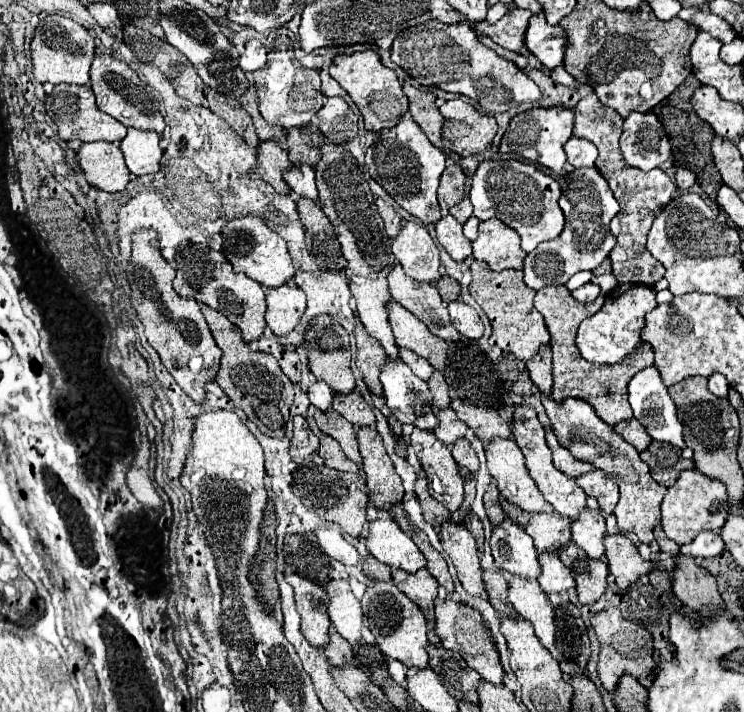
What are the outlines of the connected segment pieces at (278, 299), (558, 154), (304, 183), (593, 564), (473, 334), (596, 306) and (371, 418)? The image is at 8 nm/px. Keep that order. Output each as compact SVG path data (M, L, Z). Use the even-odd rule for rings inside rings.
M281 285L267 289L267 325L279 337L289 335L305 311L305 293L297 285Z
M533 107L525 113L519 113L511 119L503 139L501 139L501 153L513 153L521 159L527 159L531 163L543 165L551 169L553 173L563 173L563 167L567 163L567 155L563 151L563 143L571 139L573 131L573 111L571 109L561 109L561 107Z
M293 167L285 173L285 181L287 185L305 199L317 201L319 199L319 191L315 187L315 171L311 167Z
M569 543L559 553L561 561L573 571L577 581L577 595L583 605L593 605L607 589L609 567L601 559L589 559L575 543Z
M451 301L447 309L451 315L451 323L457 327L459 333L463 333L469 339L481 339L483 321L471 305L467 305L463 301Z
M547 287L545 291L537 291L533 303L535 303L535 309L545 317L545 325L547 325L547 329L551 333L553 377L555 377L553 399L557 403L565 401L567 397L583 399L611 427L615 423L623 421L623 419L633 417L629 401L627 401L627 385L629 385L631 377L635 373L639 373L645 365L653 365L653 347L651 345L649 347L641 345L625 363L615 363L615 365L595 365L595 363L589 363L577 351L575 335L577 335L577 327L581 325L581 321L601 309L601 305L605 303L605 295L601 293L593 303L583 305L583 303L573 299L573 295L571 295L571 291L567 287Z
M353 391L349 395L335 395L333 409L343 415L349 423L353 423L355 429L375 427L375 413L371 405L359 395L359 391Z

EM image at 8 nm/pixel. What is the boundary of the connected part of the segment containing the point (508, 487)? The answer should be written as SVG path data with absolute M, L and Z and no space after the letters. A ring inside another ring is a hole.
M495 439L493 443L489 443L485 447L485 453L487 453L487 469L489 473L497 479L497 487L501 491L501 495L517 505L519 509L531 513L531 515L539 515L539 513L553 513L553 507L543 499L541 491L537 489L535 481L531 479L529 471L527 471L527 465L525 465L525 457L521 453L521 449L517 447L515 441L509 441L509 439Z

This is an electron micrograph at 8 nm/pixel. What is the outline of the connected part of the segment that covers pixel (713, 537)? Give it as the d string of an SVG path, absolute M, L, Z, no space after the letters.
M705 531L701 535L697 535L689 545L681 547L683 555L691 555L691 557L699 557L699 559L707 559L707 557L715 557L723 551L723 541L719 537L719 533L715 531Z

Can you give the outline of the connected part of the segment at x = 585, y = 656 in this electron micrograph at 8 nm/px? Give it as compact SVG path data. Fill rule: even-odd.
M509 577L509 601L513 603L515 611L531 621L535 627L537 639L547 647L547 651L559 661L559 667L565 675L583 675L587 673L587 663L591 657L591 643L589 643L589 633L587 627L581 619L579 607L575 607L569 597L547 597L539 583L535 579L517 579Z

